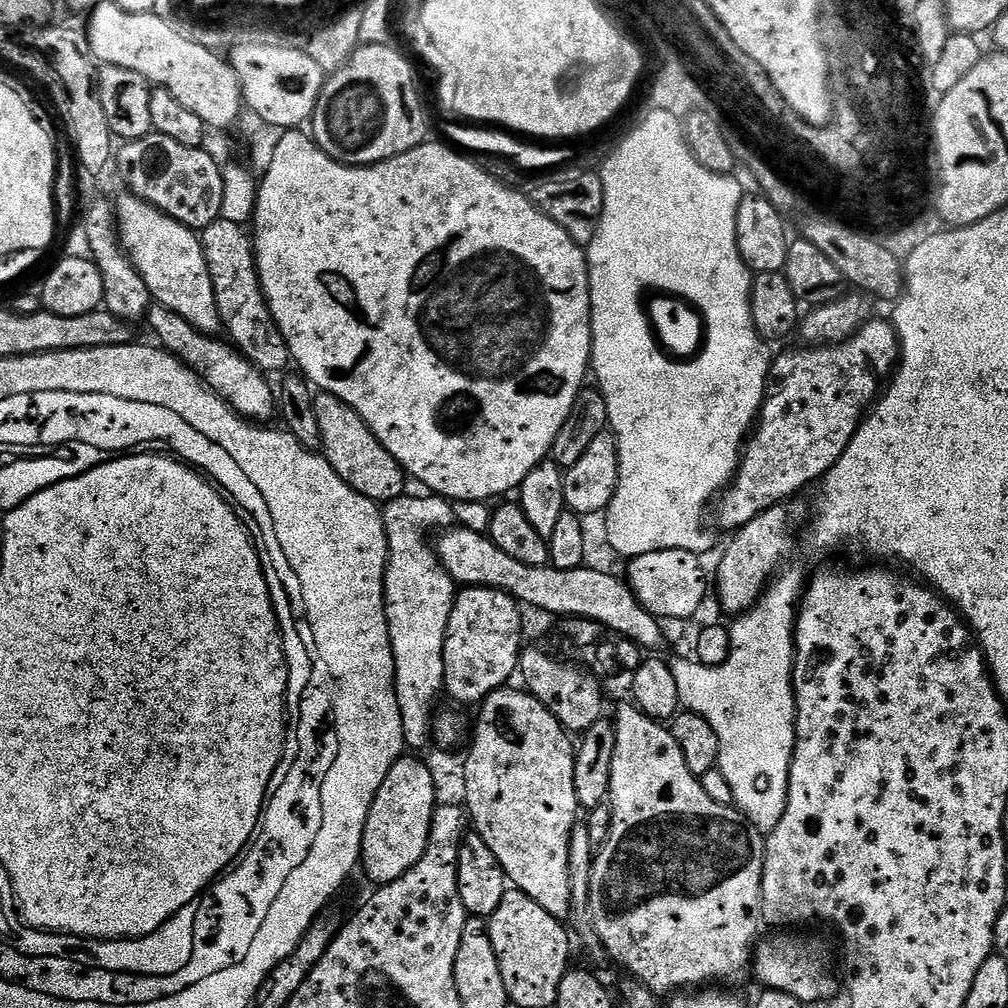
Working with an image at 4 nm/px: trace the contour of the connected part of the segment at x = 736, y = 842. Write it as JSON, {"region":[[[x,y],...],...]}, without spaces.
{"region":[[[625,702],[625,704],[624,704],[624,705],[622,705],[622,706],[621,706],[621,708],[620,708],[620,709],[618,709],[618,710],[617,710],[617,712],[616,712],[616,716],[615,716],[615,715],[614,715],[614,723],[615,723],[615,725],[616,725],[616,741],[615,741],[615,742],[614,742],[614,762],[613,762],[613,763],[612,763],[612,765],[611,765],[611,766],[610,766],[610,790],[609,790],[609,791],[608,791],[608,800],[609,800],[609,801],[610,801],[610,807],[611,807],[611,809],[612,809],[612,825],[611,825],[611,826],[610,826],[610,834],[609,834],[609,835],[608,835],[608,840],[607,840],[607,841],[606,841],[606,843],[604,843],[604,844],[602,844],[602,845],[599,845],[599,848],[598,848],[598,851],[597,851],[597,852],[596,852],[596,853],[595,853],[595,856],[594,856],[594,859],[593,859],[593,862],[592,862],[592,874],[591,874],[591,876],[590,876],[590,914],[589,914],[589,915],[588,915],[588,918],[589,918],[589,921],[590,921],[590,923],[591,923],[591,926],[592,926],[592,930],[593,930],[593,933],[594,933],[594,936],[595,936],[595,939],[596,939],[596,940],[597,940],[597,941],[598,941],[598,944],[601,944],[601,946],[602,946],[602,947],[604,947],[604,948],[605,948],[605,950],[606,950],[606,951],[608,951],[608,952],[609,952],[609,954],[610,954],[610,955],[612,955],[612,960],[613,960],[613,962],[614,962],[614,963],[616,963],[616,964],[621,964],[621,966],[622,966],[622,967],[624,967],[624,968],[625,968],[625,970],[626,970],[626,971],[628,971],[628,972],[625,972],[625,973],[627,973],[627,975],[628,975],[628,976],[629,976],[629,977],[631,977],[631,979],[633,979],[633,980],[641,980],[641,981],[642,981],[642,982],[643,982],[643,983],[644,983],[644,984],[645,984],[645,985],[646,985],[646,986],[647,986],[647,987],[648,987],[648,989],[650,989],[650,990],[651,990],[651,992],[655,992],[655,993],[657,993],[657,994],[665,994],[665,993],[664,993],[664,992],[668,992],[668,993],[667,993],[667,994],[676,994],[676,993],[679,993],[679,992],[680,992],[680,991],[681,991],[681,990],[696,990],[696,989],[699,989],[699,988],[700,988],[700,987],[701,987],[701,986],[708,986],[708,985],[711,985],[711,984],[712,984],[712,983],[713,983],[713,982],[720,982],[720,981],[716,981],[716,980],[729,980],[729,982],[730,982],[730,983],[732,983],[732,984],[740,984],[740,983],[742,983],[742,982],[743,982],[743,980],[744,980],[744,979],[746,979],[746,978],[747,978],[747,976],[750,976],[750,969],[751,969],[751,968],[752,968],[752,967],[753,967],[753,964],[754,964],[754,953],[755,953],[755,951],[756,951],[756,949],[757,949],[757,947],[758,947],[758,941],[759,941],[759,940],[760,940],[760,939],[761,939],[761,936],[762,936],[762,933],[760,933],[760,928],[761,928],[761,929],[762,929],[762,917],[761,917],[761,915],[760,915],[760,907],[761,907],[761,906],[762,906],[762,874],[763,874],[763,873],[764,873],[764,846],[765,846],[765,843],[766,843],[766,840],[765,840],[765,837],[764,837],[764,836],[763,836],[763,835],[762,835],[762,834],[761,834],[761,833],[760,833],[760,831],[758,831],[758,829],[756,829],[756,827],[754,827],[754,825],[752,825],[752,824],[751,824],[751,823],[750,823],[750,821],[748,821],[748,820],[747,820],[747,818],[745,818],[745,816],[744,816],[744,813],[743,813],[743,812],[741,812],[741,811],[740,811],[740,809],[739,809],[739,808],[737,808],[737,807],[735,807],[735,806],[722,806],[722,805],[721,805],[721,804],[719,804],[719,803],[718,803],[718,802],[714,802],[714,798],[710,798],[710,797],[708,797],[708,796],[707,796],[707,794],[706,794],[706,790],[702,790],[702,786],[701,786],[701,785],[700,785],[700,777],[698,777],[698,776],[695,776],[695,775],[694,775],[694,774],[690,774],[690,769],[688,769],[688,767],[686,767],[686,758],[682,758],[682,750],[678,750],[678,742],[674,742],[674,734],[673,734],[673,733],[672,733],[672,730],[671,730],[671,727],[668,727],[668,726],[665,726],[665,725],[664,725],[664,724],[663,724],[663,723],[661,723],[661,721],[659,721],[659,720],[651,720],[651,719],[650,719],[650,717],[649,717],[649,716],[647,716],[647,715],[646,715],[646,714],[642,714],[642,713],[641,713],[641,712],[640,712],[640,709],[639,709],[639,708],[637,708],[637,707],[636,707],[636,705],[635,705],[635,704],[633,704],[633,703],[631,703],[631,702]]]}

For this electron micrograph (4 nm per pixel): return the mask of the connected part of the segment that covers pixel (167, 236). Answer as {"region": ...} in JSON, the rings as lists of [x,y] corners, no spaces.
{"region":[[[124,194],[120,201],[115,201],[114,211],[116,227],[120,230],[120,241],[128,251],[128,257],[134,262],[138,274],[142,274],[153,301],[159,307],[174,310],[174,314],[186,318],[186,322],[190,322],[190,326],[194,326],[201,334],[219,333],[222,325],[218,314],[218,302],[214,298],[214,282],[210,282],[210,270],[206,266],[206,254],[201,237],[185,224],[179,224],[174,218],[159,212],[154,206],[131,194]]]}

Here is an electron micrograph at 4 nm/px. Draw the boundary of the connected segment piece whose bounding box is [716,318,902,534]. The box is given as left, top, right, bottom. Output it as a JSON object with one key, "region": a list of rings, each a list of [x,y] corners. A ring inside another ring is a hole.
{"region":[[[887,319],[884,320],[869,320],[850,339],[840,344],[804,346],[801,352],[784,352],[777,360],[775,357],[771,361],[768,390],[760,407],[758,427],[743,449],[735,479],[724,488],[718,500],[720,505],[716,508],[716,520],[728,534],[746,526],[746,522],[753,520],[760,512],[791,501],[791,496],[798,495],[807,484],[815,485],[827,476],[828,471],[842,458],[862,421],[881,395],[886,381],[900,363],[900,338],[895,327]]]}

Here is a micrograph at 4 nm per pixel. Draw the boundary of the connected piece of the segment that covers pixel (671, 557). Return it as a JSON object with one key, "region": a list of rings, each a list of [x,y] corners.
{"region":[[[666,549],[661,552],[642,554],[628,564],[626,583],[632,588],[644,609],[660,620],[684,619],[691,621],[692,615],[704,604],[704,595],[709,595],[710,580],[704,577],[701,557],[690,550]]]}

